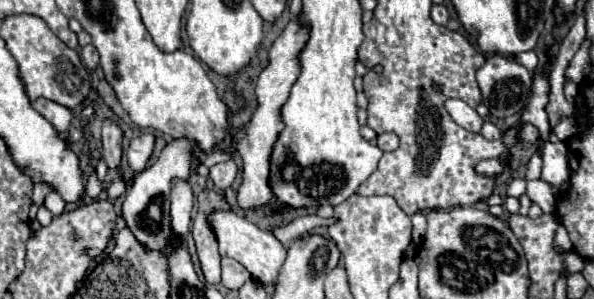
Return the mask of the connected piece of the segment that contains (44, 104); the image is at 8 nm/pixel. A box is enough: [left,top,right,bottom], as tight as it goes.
[31,98,71,134]

